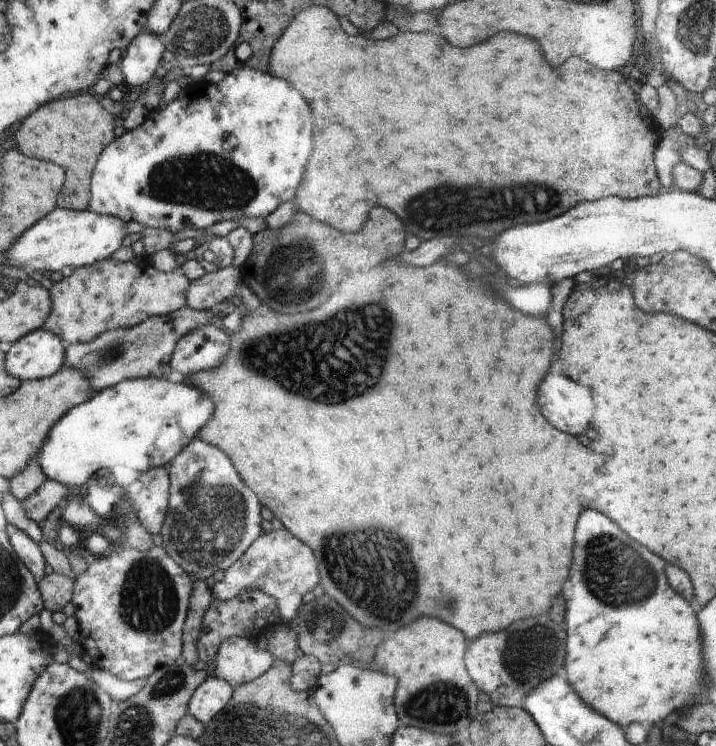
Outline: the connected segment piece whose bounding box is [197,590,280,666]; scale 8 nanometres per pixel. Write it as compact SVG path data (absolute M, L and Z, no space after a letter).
M246 590L244 594L230 600L216 600L206 610L205 618L202 621L200 640L197 642L198 654L200 654L201 666L212 664L215 661L221 645L230 637L255 638L264 630L264 626L280 623L280 612L276 600L269 594L260 590Z

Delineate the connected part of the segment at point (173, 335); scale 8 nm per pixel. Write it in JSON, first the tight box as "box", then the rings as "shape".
{"box":[66,306,218,393],"shape":[[[186,306],[166,316],[147,318],[132,328],[108,330],[92,342],[78,342],[69,346],[66,352],[66,366],[78,368],[84,374],[88,374],[97,393],[118,386],[120,381],[130,379],[153,376],[168,380],[173,369],[171,359],[176,352],[177,342],[200,326],[218,321],[218,318],[213,317],[212,312],[197,311]]]}

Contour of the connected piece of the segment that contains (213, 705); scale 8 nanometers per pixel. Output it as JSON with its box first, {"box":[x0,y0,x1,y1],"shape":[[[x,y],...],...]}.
{"box":[189,676,232,725],"shape":[[[211,676],[193,693],[189,701],[189,716],[207,725],[230,702],[232,686],[226,679]]]}

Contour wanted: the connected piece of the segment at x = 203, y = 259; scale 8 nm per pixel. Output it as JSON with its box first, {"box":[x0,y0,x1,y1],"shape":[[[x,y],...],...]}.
{"box":[194,236,234,273],"shape":[[[208,236],[199,241],[194,249],[194,258],[206,273],[218,272],[232,265],[234,250],[226,237]]]}

